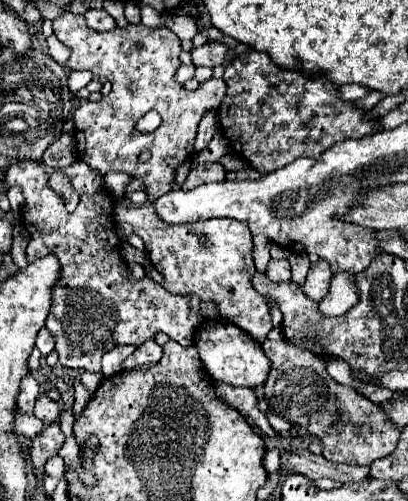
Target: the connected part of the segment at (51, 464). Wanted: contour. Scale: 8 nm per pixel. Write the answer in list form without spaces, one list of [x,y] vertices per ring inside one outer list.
[[[52,457],[48,463],[46,463],[46,475],[54,475],[56,479],[62,479],[62,473],[64,473],[64,463],[60,457]]]

